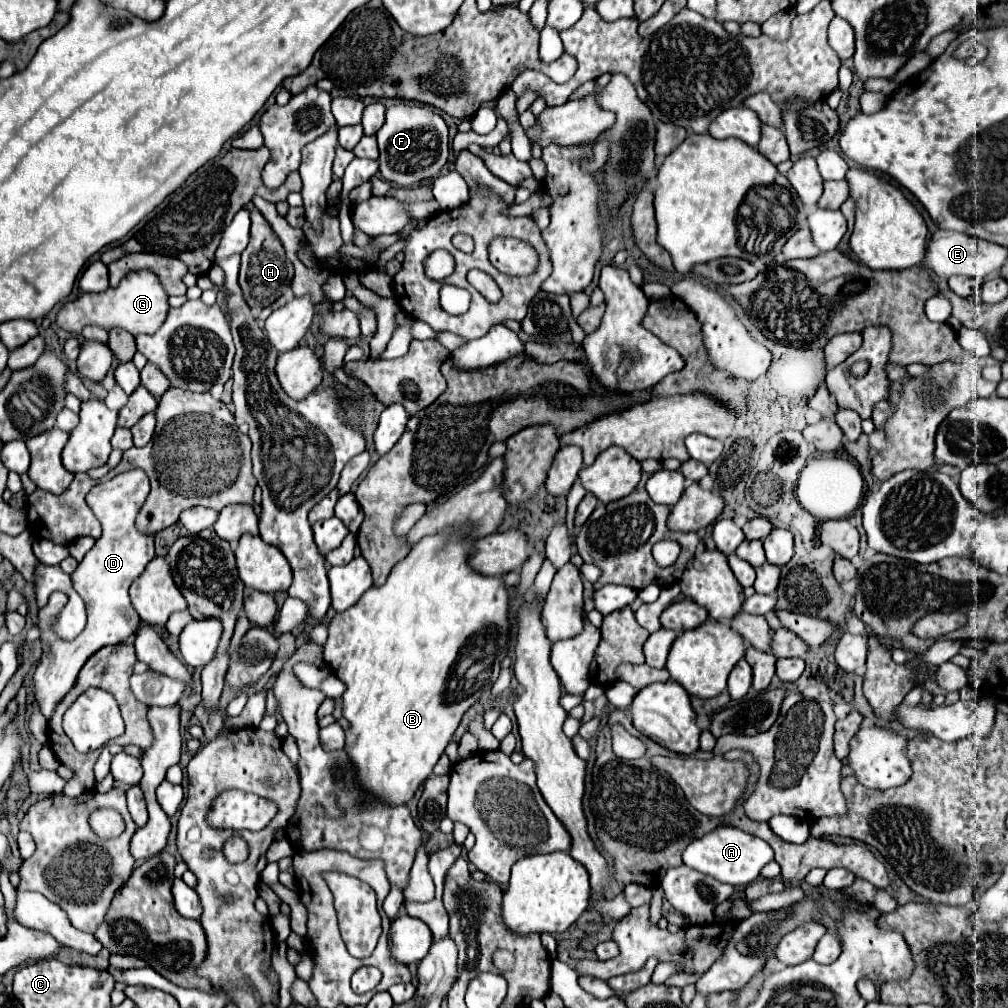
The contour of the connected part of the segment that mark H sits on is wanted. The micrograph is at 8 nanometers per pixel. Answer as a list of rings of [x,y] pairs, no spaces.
[[[257,208],[251,210],[251,238],[247,248],[241,252],[241,272],[239,272],[239,286],[247,304],[253,310],[263,310],[271,306],[291,284],[293,280],[293,264],[285,254],[285,248],[277,234],[271,230],[269,222],[261,216]]]

